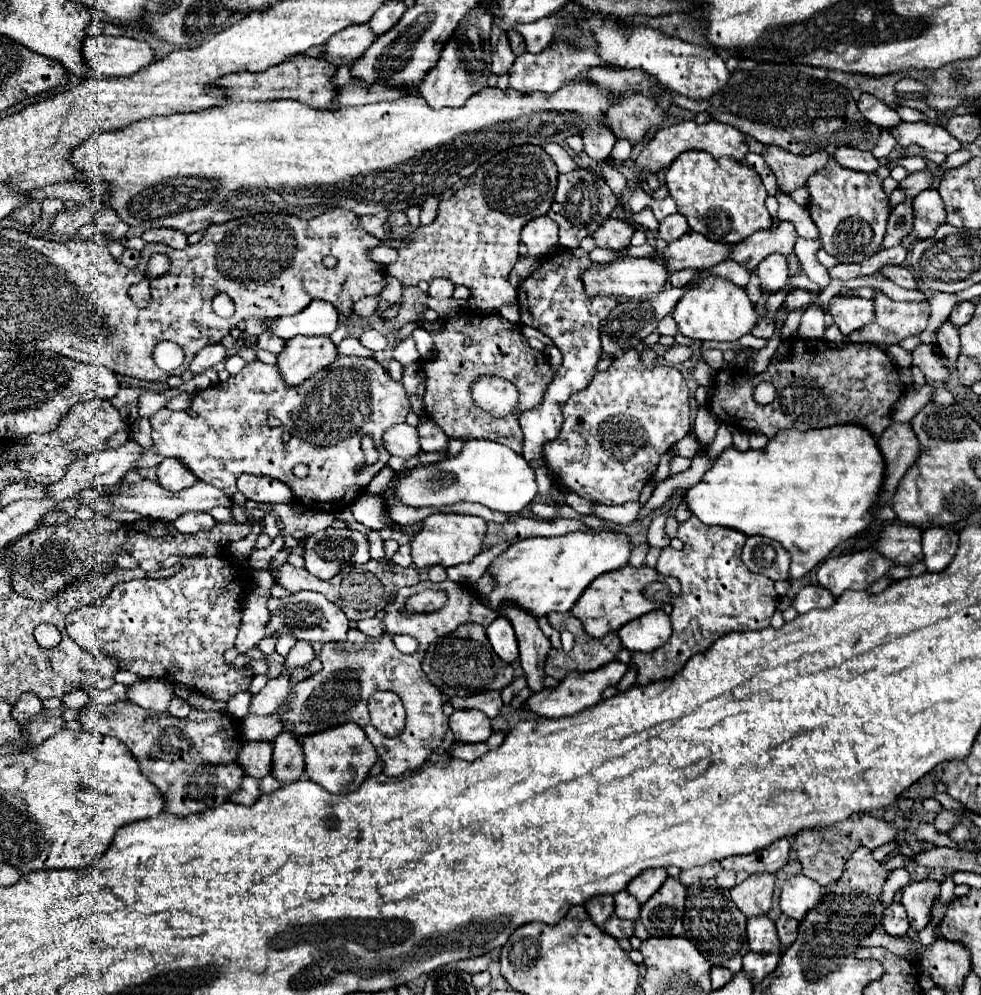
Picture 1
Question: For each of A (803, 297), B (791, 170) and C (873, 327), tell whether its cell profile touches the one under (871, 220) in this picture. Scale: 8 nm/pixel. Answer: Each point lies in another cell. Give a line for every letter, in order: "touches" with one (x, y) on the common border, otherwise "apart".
A: apart
B: touches (817, 171)
C: apart

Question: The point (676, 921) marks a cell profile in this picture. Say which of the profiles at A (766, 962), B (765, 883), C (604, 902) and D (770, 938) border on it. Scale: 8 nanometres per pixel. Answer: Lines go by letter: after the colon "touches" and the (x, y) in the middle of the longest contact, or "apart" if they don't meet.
A: apart
B: apart
C: apart
D: apart

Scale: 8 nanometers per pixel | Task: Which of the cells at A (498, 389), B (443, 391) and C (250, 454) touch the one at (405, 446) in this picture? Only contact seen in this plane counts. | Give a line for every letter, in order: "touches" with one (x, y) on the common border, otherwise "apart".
A: apart
B: apart
C: touches (384, 433)

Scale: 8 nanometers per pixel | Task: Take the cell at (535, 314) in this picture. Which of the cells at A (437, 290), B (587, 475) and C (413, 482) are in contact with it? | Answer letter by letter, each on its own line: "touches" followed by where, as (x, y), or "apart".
A: apart
B: touches (562, 418)
C: touches (527, 461)

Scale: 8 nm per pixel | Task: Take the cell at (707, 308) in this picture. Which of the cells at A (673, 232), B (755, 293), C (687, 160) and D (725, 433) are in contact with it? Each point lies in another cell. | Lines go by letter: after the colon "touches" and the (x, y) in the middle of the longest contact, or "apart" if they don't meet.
A: apart
B: touches (750, 299)
C: apart
D: apart

